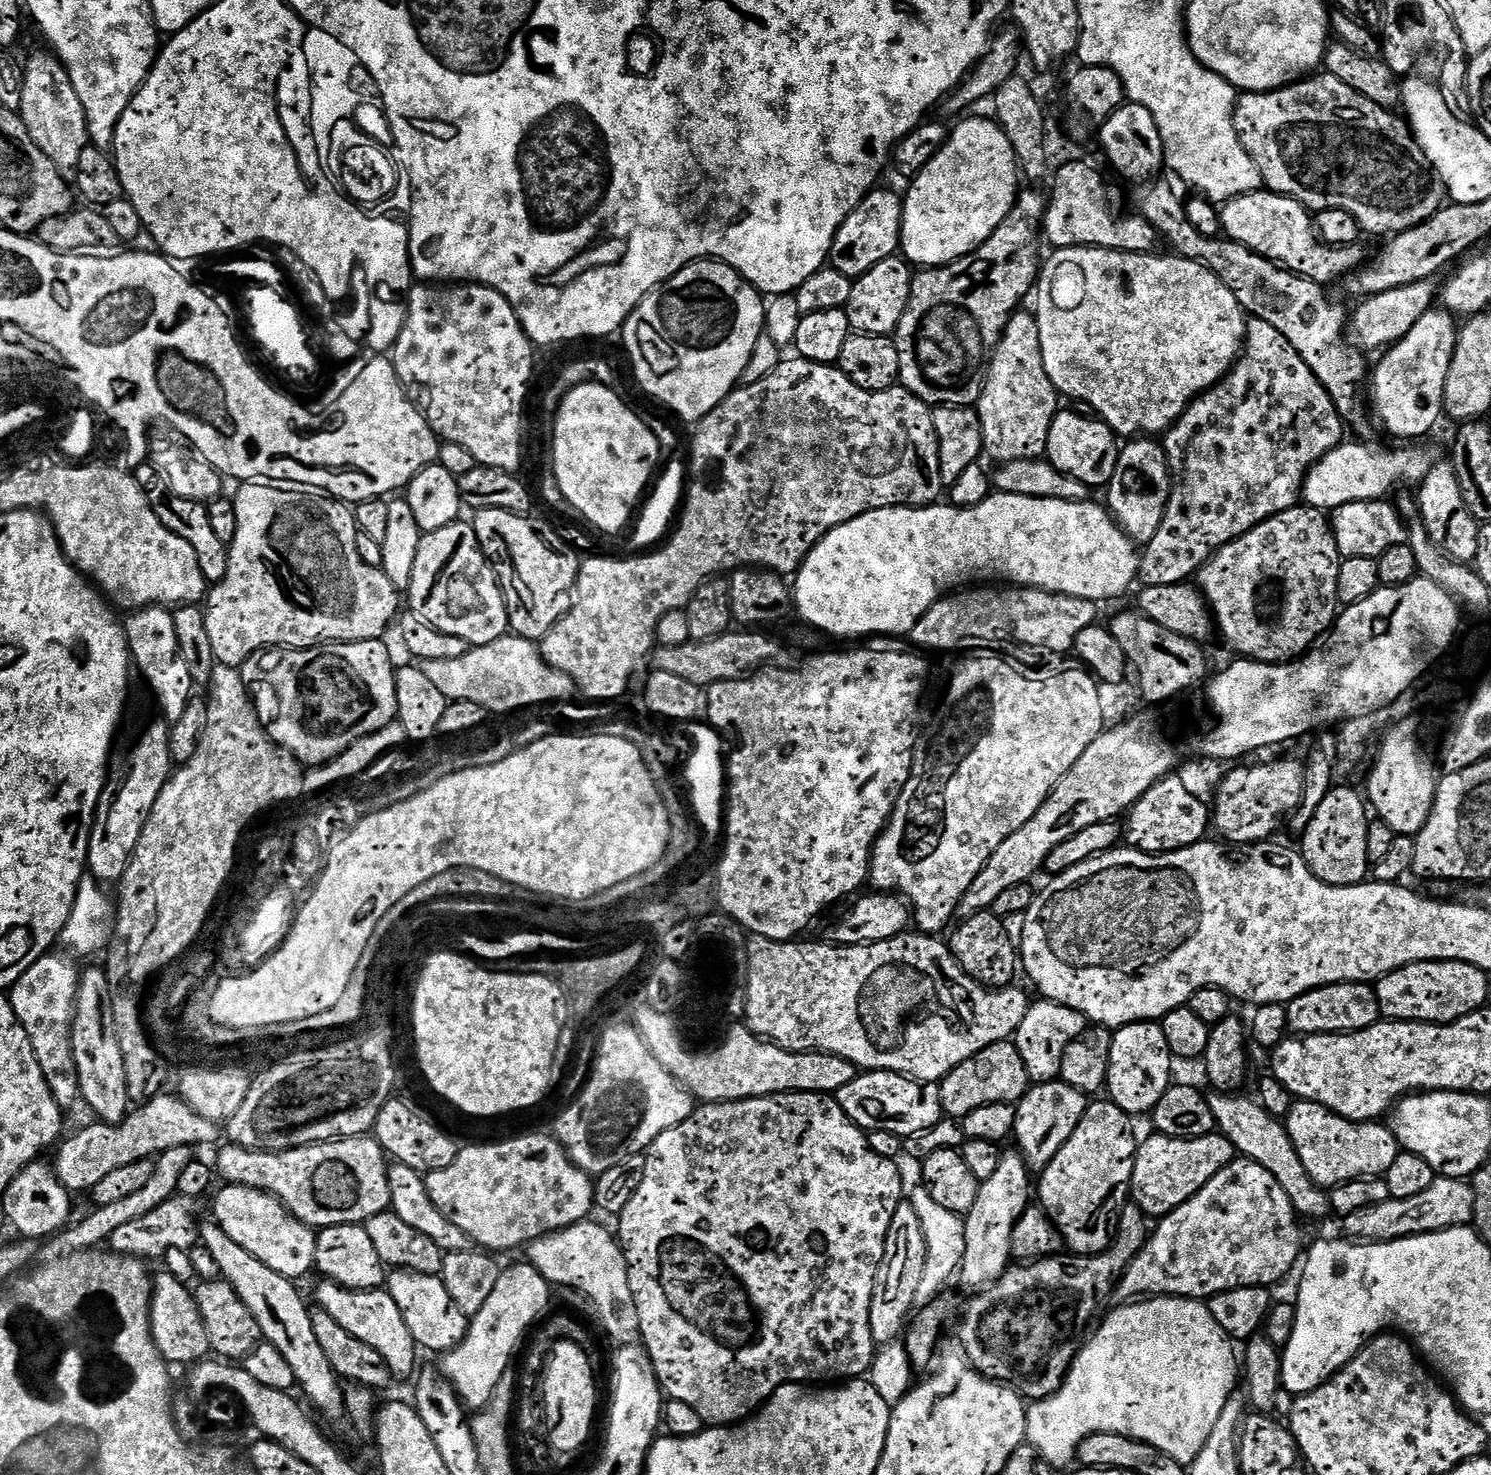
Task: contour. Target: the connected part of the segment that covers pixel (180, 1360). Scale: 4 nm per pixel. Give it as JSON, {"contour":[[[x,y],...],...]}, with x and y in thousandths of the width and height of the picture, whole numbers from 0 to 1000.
{"contour":[[[112,861],[104,863],[102,871],[102,908],[113,925],[131,926],[142,917],[142,911],[138,903],[138,896],[134,890],[129,874],[119,869]]]}

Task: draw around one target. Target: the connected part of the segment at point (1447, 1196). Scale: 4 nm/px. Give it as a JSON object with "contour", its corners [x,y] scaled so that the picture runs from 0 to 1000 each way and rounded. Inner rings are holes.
{"contour":[[[964,799],[951,812],[942,814],[931,813],[926,816],[911,820],[901,825],[900,830],[905,839],[909,842],[925,842],[926,841],[938,841],[940,838],[950,838],[954,835],[966,835],[968,833],[985,831],[988,829],[989,809],[987,802],[982,800]]]}

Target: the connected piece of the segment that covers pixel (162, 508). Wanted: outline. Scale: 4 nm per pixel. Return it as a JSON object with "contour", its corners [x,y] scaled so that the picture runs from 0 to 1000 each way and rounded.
{"contour":[[[97,313],[90,317],[90,322],[94,329],[98,332],[101,343],[103,346],[103,348],[106,348],[109,357],[111,357],[117,362],[125,365],[125,367],[127,367],[127,370],[130,370],[130,376],[133,376],[133,384],[135,384],[135,389],[140,397],[146,396],[147,393],[152,392],[153,369],[150,369],[149,365],[146,365],[146,362],[144,362],[144,359],[141,357],[141,348],[139,344],[135,340],[122,338],[115,334],[112,328],[108,326],[101,313]]]}

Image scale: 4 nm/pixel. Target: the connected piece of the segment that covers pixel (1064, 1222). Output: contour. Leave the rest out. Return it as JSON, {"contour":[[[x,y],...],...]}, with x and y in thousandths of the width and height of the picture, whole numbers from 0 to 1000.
{"contour":[[[740,745],[736,748],[735,746],[730,748],[726,761],[723,761],[720,769],[718,769],[715,777],[712,777],[712,780],[710,780],[710,782],[707,782],[706,787],[697,795],[697,818],[705,826],[716,848],[722,852],[734,852],[746,843],[747,831],[757,813],[761,796],[763,770],[759,768],[760,757],[746,748],[745,745]]]}

